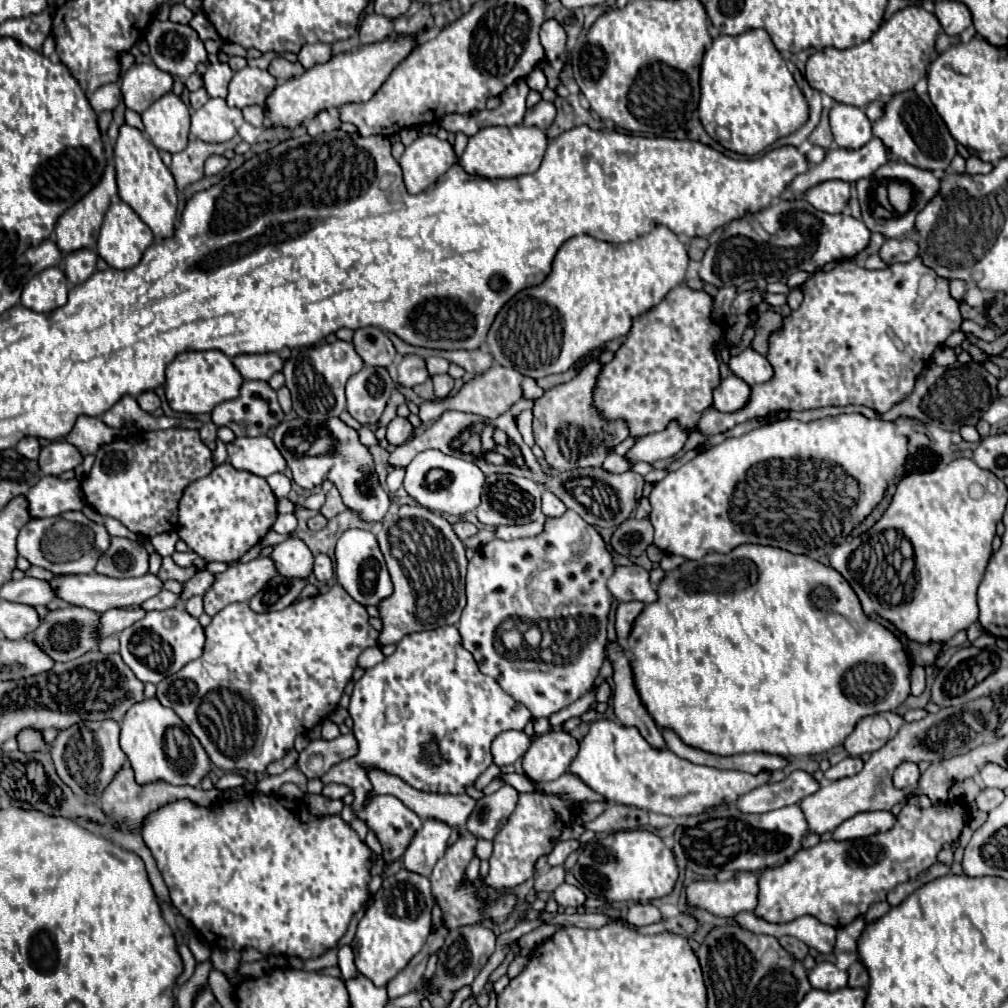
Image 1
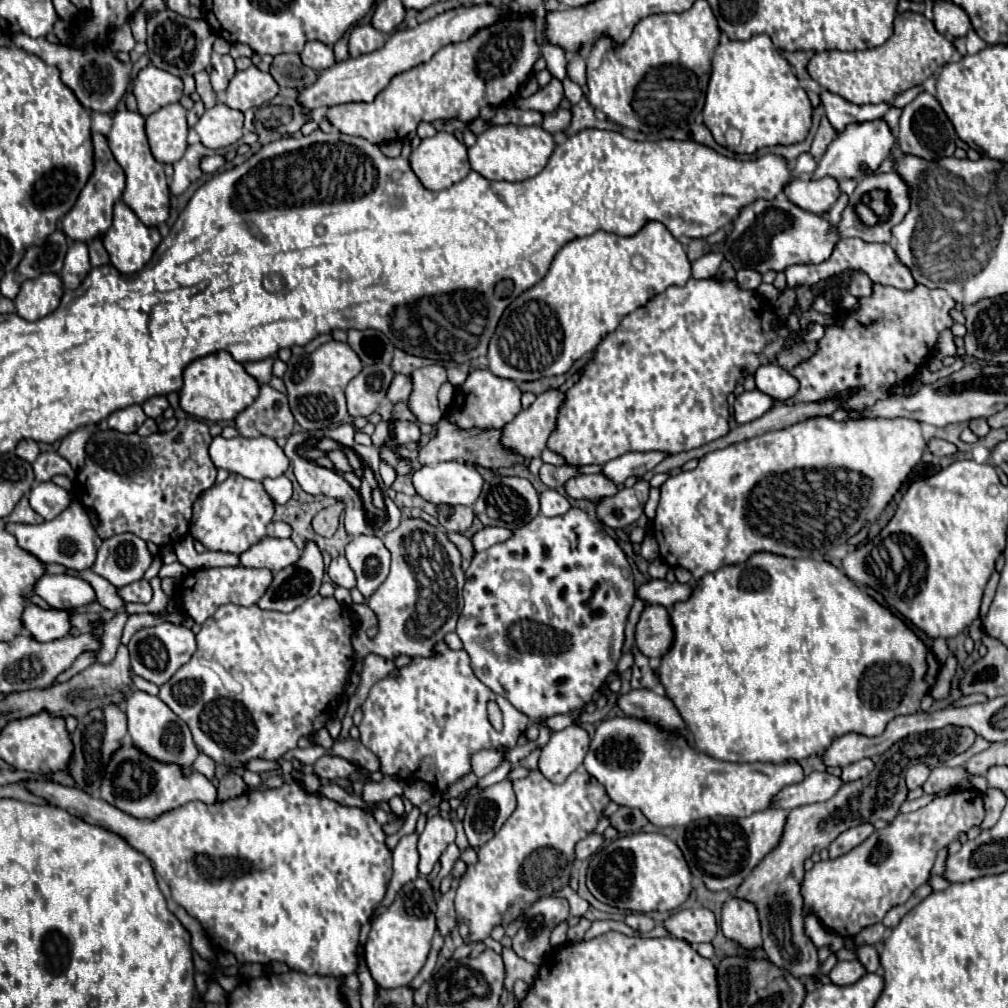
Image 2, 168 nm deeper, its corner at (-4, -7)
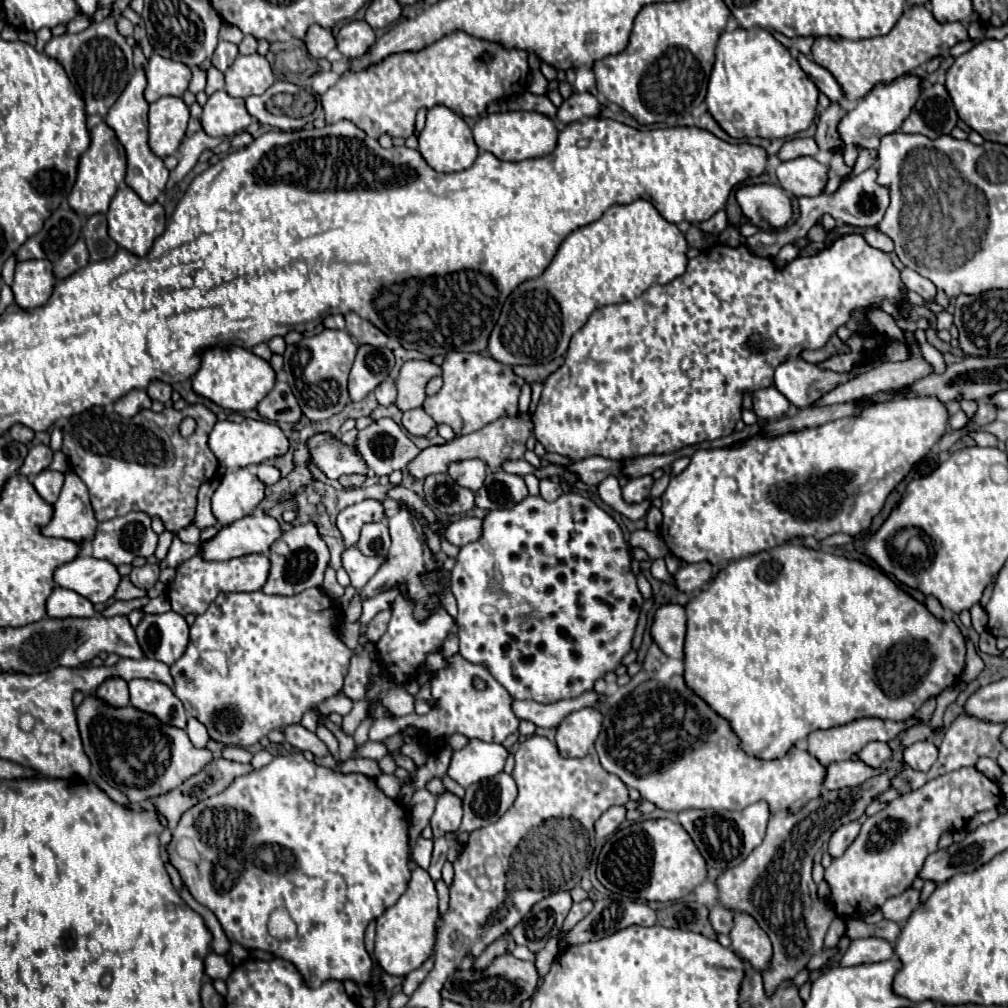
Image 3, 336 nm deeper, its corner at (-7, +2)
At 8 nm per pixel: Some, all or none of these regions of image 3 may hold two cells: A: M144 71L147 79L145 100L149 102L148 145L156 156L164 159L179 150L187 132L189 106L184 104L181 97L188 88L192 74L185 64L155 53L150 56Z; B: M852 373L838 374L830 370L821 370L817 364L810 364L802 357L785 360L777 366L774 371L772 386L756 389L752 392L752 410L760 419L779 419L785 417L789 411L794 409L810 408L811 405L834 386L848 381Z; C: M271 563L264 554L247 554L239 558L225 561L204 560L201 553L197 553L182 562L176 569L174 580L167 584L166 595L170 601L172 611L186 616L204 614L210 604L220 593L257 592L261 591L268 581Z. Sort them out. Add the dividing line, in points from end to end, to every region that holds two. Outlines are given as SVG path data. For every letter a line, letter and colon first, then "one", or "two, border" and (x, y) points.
A: two, border (180, 97), (164, 95), (149, 103)
B: two, border (773, 384), (790, 402), (792, 408)
C: one

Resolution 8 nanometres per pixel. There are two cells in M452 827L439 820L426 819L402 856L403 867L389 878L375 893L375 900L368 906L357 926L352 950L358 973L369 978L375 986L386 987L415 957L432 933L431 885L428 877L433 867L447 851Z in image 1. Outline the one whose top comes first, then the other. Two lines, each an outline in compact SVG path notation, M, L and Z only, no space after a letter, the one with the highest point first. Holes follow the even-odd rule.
M426 819L402 856L403 867L429 877L433 867L447 851L452 827L439 820Z
M404 867L385 878L382 884L375 893L375 900L360 919L351 947L358 973L369 978L375 986L386 987L424 948L432 933L431 909L434 903L428 877Z

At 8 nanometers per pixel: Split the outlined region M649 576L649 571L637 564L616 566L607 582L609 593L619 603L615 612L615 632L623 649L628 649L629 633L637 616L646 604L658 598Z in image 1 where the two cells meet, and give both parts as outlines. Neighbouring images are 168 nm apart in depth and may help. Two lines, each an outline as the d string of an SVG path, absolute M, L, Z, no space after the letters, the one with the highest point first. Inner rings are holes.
M637 564L616 566L607 582L607 589L617 602L639 601L646 605L658 598L649 576L649 571Z
M639 601L618 602L615 612L615 632L616 637L623 646L623 649L628 649L628 637L637 616L643 611L645 604Z

